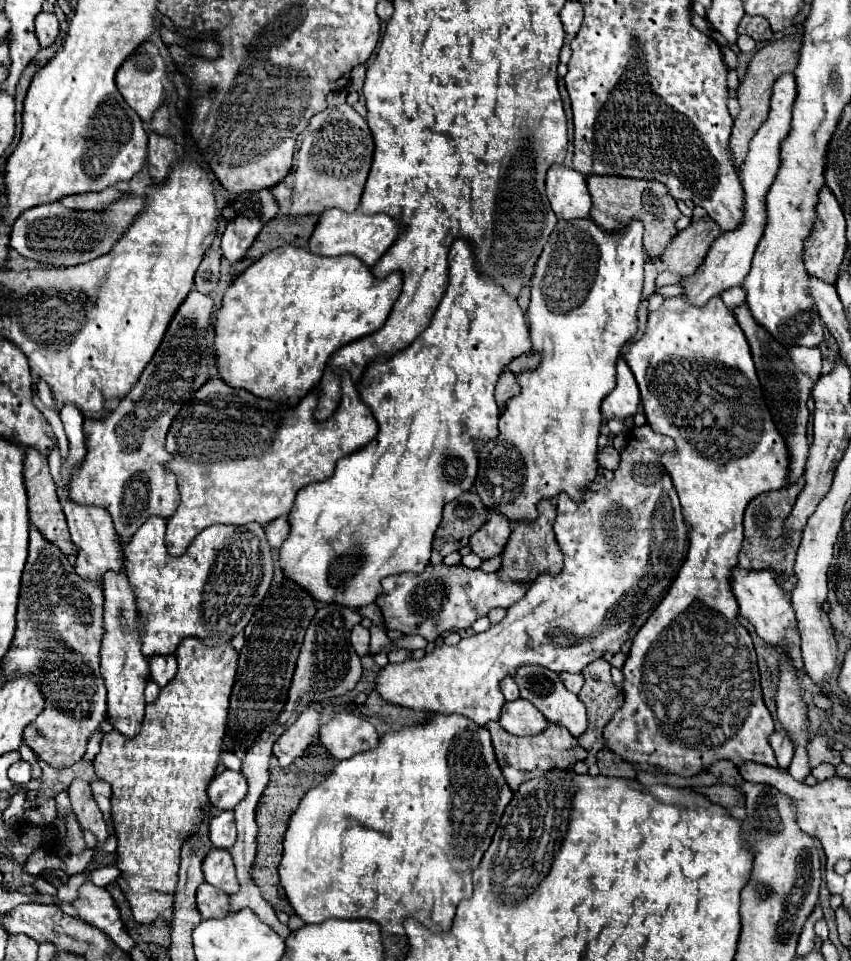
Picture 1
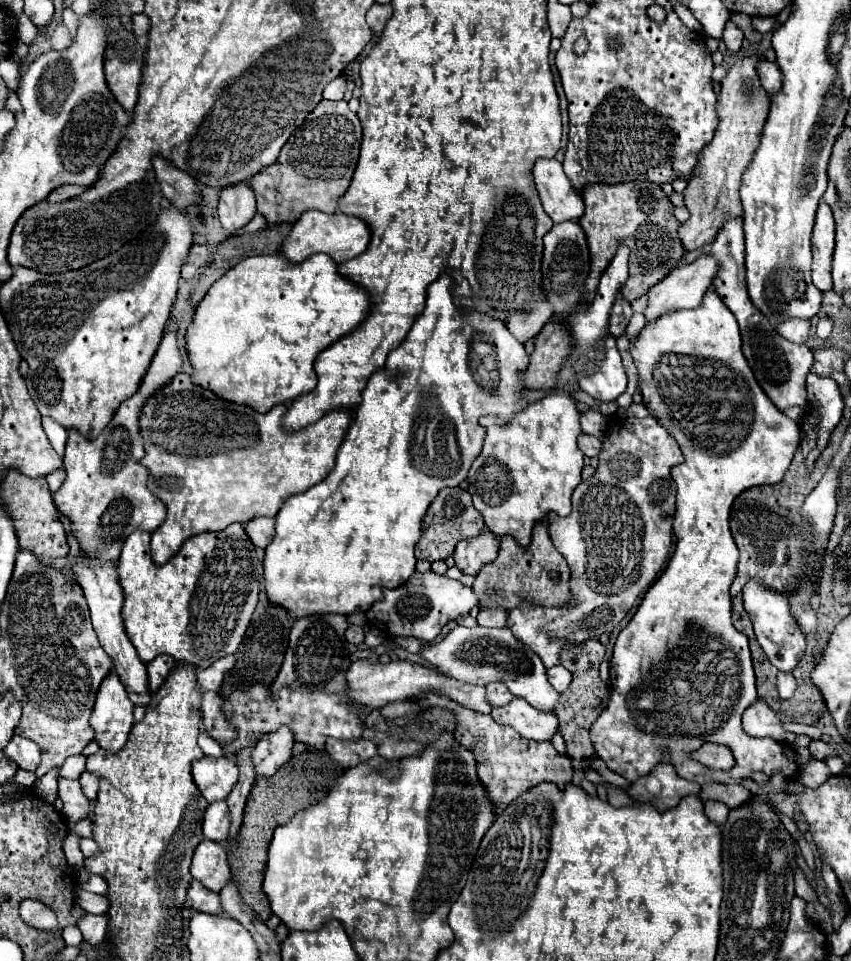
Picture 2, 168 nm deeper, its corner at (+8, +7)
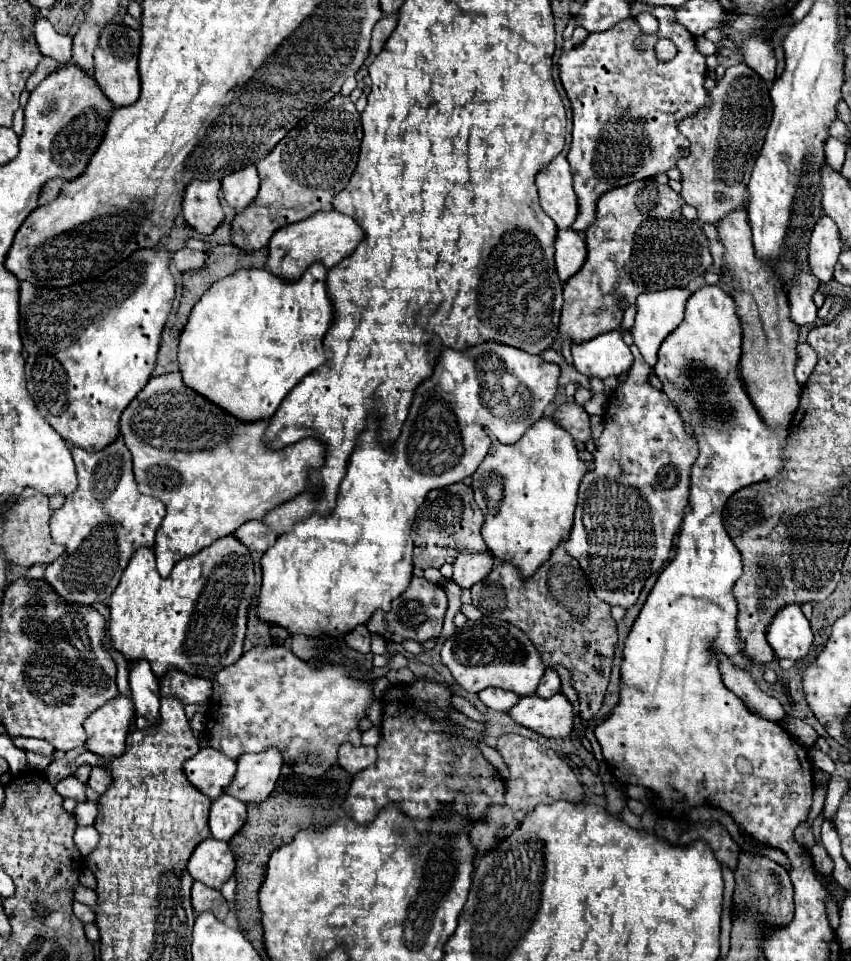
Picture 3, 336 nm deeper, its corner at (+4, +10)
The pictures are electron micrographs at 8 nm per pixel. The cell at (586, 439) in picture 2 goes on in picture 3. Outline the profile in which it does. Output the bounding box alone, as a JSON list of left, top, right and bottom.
[555,402,591,442]

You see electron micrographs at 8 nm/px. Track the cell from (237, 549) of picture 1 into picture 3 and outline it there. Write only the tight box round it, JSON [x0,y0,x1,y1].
[111,534,255,678]

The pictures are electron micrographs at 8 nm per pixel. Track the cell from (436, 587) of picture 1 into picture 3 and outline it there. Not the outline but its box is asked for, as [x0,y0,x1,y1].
[367,578,447,644]

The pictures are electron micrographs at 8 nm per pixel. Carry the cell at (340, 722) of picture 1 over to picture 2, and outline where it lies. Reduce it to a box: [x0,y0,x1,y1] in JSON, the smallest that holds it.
[325,739,377,769]

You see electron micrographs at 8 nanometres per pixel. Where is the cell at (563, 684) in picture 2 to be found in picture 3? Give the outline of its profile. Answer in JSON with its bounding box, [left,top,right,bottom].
[537,668,561,698]

